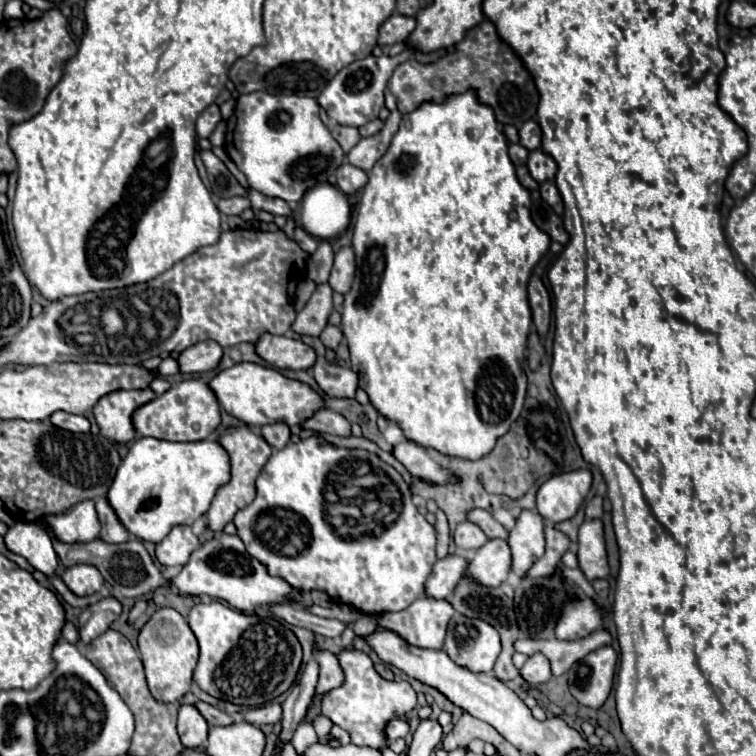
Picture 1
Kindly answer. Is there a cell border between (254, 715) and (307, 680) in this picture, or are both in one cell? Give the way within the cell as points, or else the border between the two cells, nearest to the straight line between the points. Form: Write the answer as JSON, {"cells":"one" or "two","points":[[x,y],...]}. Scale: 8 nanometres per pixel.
{"cells":"two","points":[[279,725],[281,722],[281,718],[283,717],[283,709],[280,704],[280,701]]}

